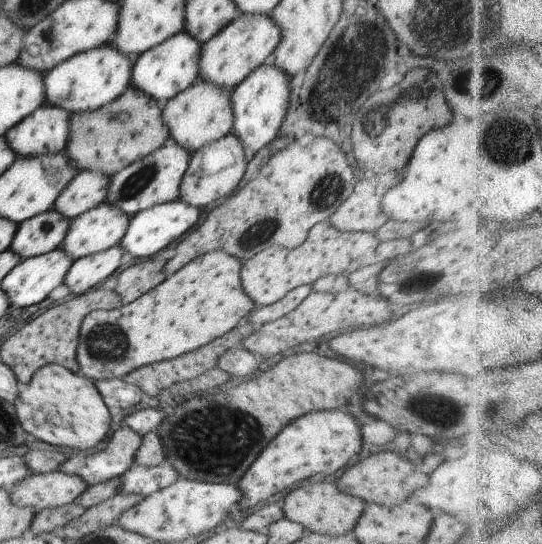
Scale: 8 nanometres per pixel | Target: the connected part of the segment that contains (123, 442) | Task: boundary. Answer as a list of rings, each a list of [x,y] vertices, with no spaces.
[[[119,422],[119,429],[111,435],[105,449],[97,453],[79,453],[67,458],[58,469],[77,474],[87,487],[120,478],[134,463],[134,455],[142,444],[142,437]]]

